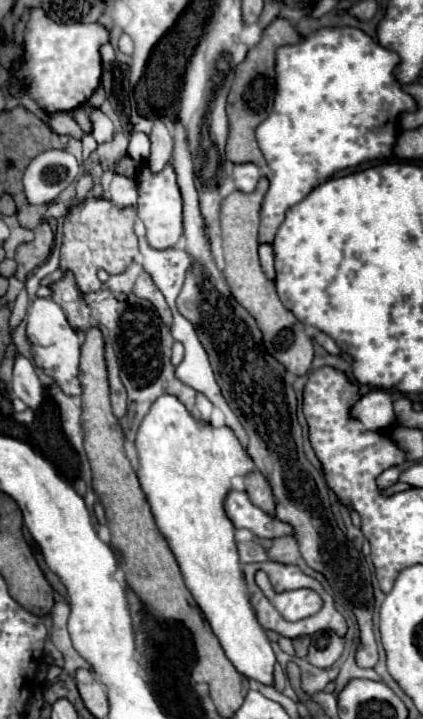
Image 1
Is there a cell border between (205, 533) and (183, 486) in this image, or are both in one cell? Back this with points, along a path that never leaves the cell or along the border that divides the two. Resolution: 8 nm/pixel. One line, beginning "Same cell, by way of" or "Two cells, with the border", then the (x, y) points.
Same cell, by way of (194, 509)

